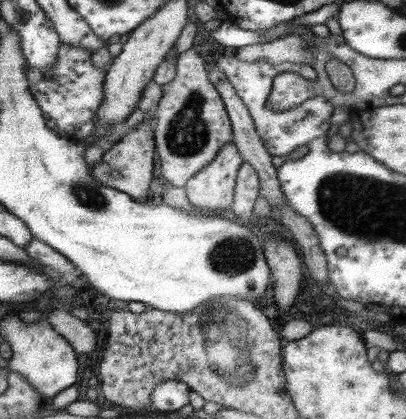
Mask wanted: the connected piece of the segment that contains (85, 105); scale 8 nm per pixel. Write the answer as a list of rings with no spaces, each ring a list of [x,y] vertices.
[[[61,44],[58,60],[45,77],[32,76],[30,89],[43,112],[60,133],[85,140],[94,131],[97,107],[103,100],[106,67],[97,69],[91,63],[91,52],[70,44]]]

